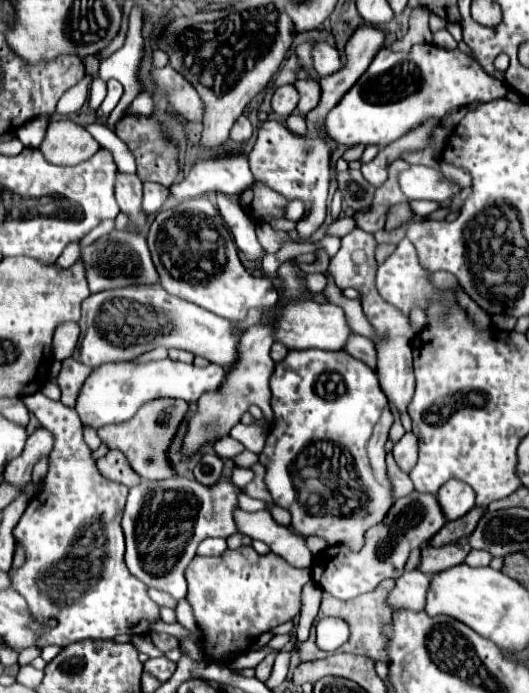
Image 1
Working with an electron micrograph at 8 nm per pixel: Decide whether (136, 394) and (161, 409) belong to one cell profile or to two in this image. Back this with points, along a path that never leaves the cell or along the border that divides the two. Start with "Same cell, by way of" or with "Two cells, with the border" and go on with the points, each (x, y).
Two cells, with the border (97, 430), (105, 425), (128, 421), (144, 404), (158, 398), (177, 398), (189, 402)

